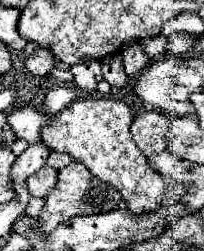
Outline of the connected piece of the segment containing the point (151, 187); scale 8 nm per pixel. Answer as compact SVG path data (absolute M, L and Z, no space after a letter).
M84 97L72 101L66 109L62 109L52 123L44 127L42 141L52 151L70 153L76 161L80 161L94 177L116 187L128 209L134 215L156 209L166 197L166 183L160 173L148 167L148 159L136 147L130 135L130 123L134 121L132 109L124 101L116 101L110 97Z

